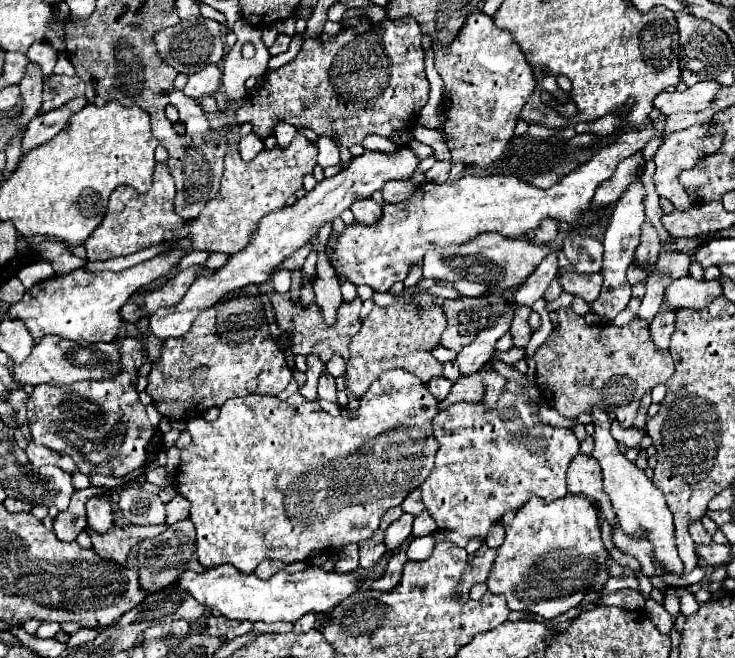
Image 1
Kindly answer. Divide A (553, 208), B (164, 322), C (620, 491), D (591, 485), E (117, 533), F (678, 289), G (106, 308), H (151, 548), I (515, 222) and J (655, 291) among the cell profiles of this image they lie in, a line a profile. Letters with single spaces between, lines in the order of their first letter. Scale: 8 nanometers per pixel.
A I
B
C
D
E
F
G
H
J

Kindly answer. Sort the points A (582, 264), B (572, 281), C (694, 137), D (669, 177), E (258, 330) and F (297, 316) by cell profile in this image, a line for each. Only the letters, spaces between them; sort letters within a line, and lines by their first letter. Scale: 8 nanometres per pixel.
A
B
C D
E
F

